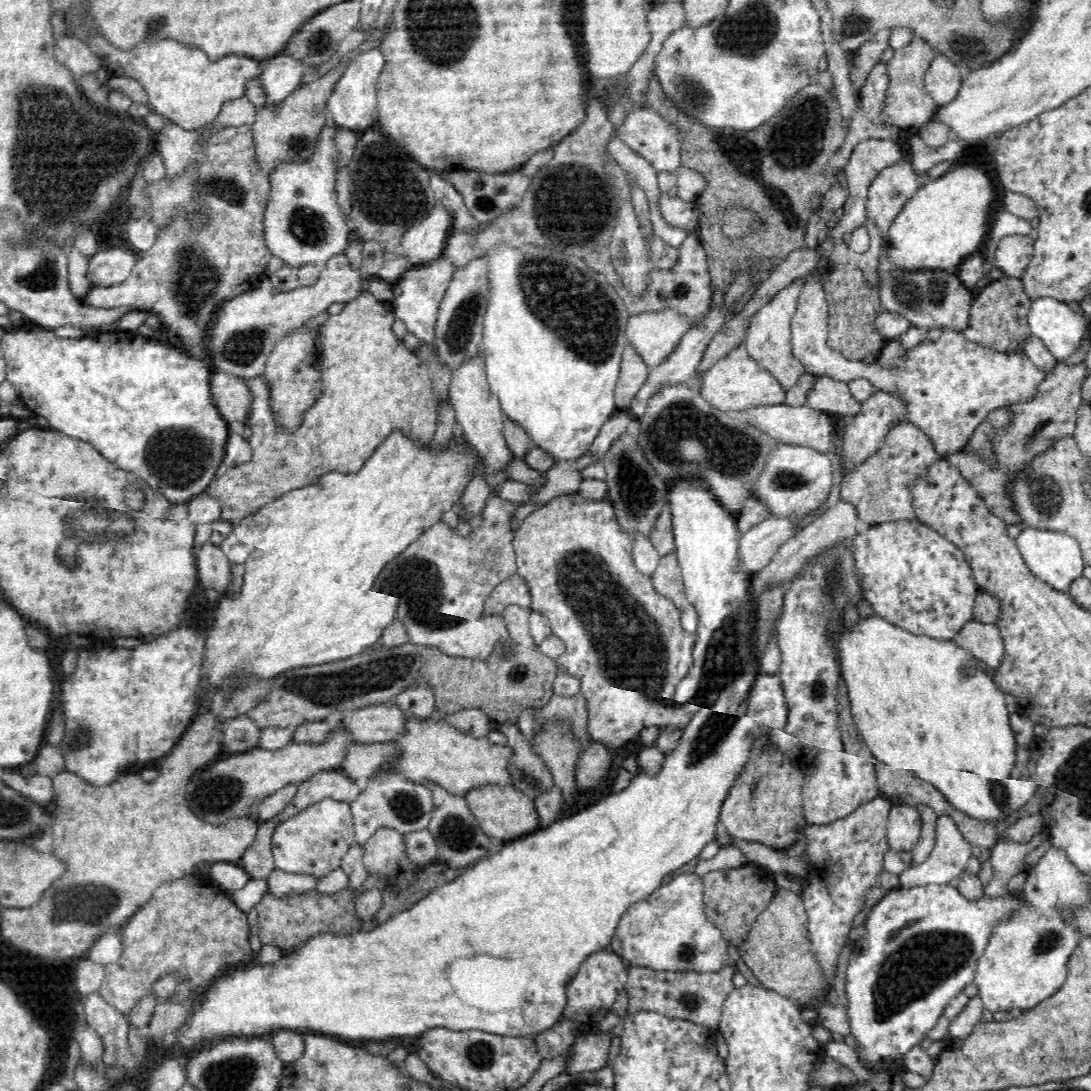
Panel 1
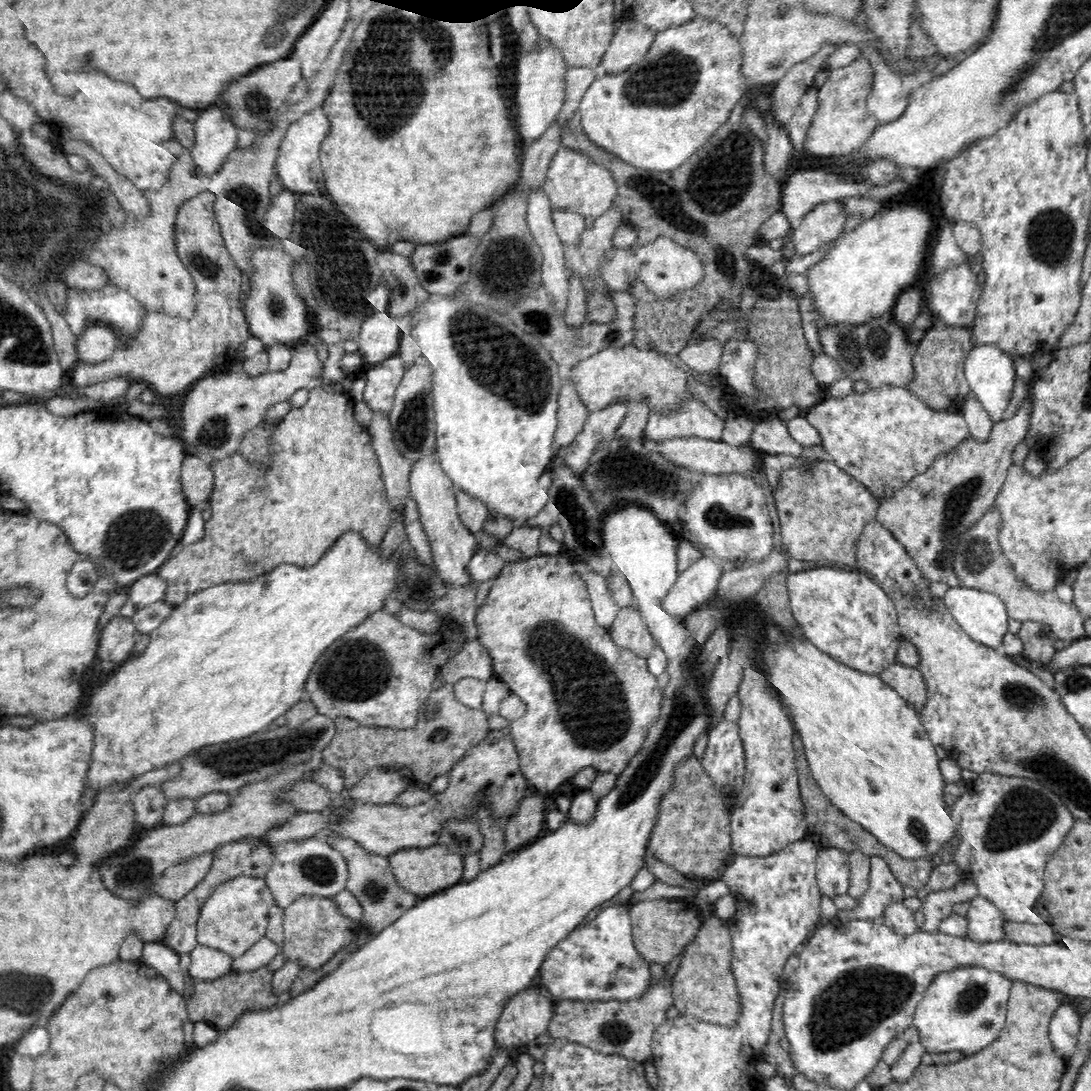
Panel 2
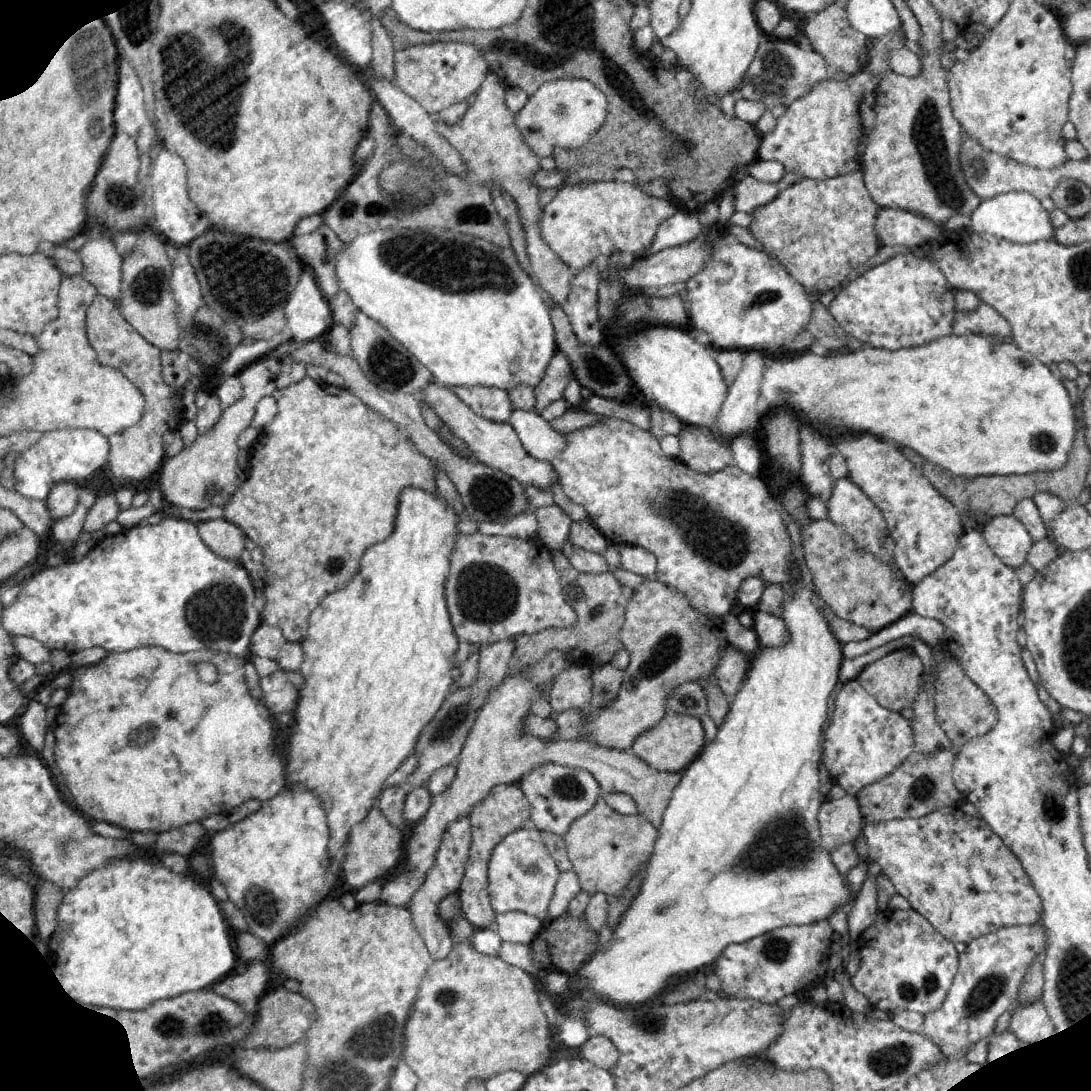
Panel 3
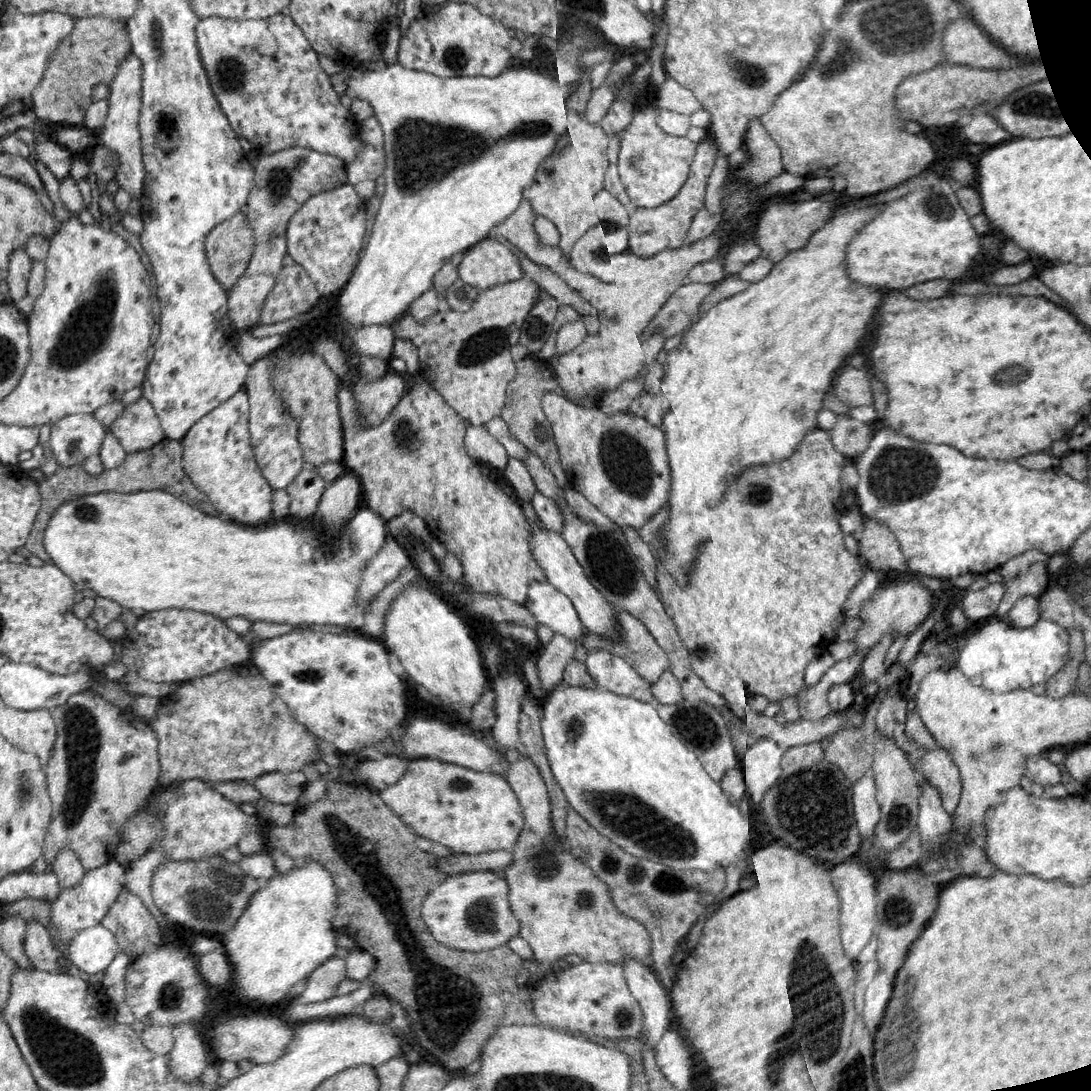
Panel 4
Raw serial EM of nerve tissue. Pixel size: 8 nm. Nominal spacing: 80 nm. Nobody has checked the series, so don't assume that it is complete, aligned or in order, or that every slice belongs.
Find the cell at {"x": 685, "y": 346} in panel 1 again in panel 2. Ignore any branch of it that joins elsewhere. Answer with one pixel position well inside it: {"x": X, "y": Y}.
{"x": 601, "y": 424}

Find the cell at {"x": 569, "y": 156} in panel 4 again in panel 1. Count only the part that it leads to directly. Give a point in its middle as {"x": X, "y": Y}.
{"x": 387, "y": 854}

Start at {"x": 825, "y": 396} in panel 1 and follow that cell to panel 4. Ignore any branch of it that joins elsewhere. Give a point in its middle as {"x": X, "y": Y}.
{"x": 281, "y": 787}

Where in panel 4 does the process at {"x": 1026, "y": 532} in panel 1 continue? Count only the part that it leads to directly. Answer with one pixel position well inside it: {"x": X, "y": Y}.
{"x": 22, "y": 686}

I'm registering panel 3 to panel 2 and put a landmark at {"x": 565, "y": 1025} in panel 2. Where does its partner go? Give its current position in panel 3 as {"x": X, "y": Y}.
{"x": 872, "y": 812}

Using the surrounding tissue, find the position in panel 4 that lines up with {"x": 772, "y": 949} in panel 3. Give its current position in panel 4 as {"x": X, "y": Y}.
{"x": 459, "y": 59}

